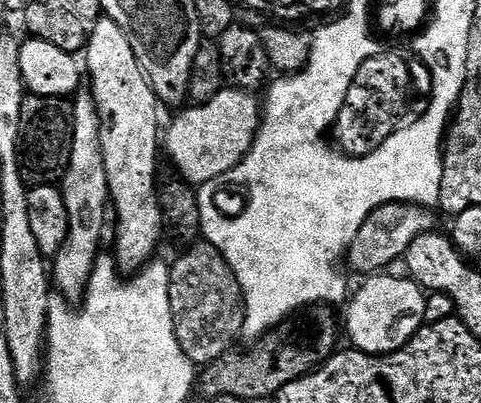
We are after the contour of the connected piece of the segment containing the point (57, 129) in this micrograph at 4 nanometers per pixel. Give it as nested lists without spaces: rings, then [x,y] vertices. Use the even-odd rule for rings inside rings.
[[[27,94],[20,109],[18,134],[18,168],[27,185],[54,185],[64,178],[72,157],[73,132],[74,108],[65,98]]]

